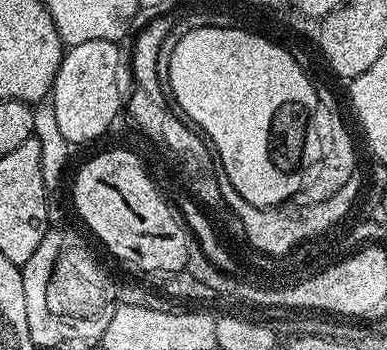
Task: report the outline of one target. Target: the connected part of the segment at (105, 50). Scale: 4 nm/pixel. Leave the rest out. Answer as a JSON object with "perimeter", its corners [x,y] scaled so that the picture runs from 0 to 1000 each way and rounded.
{"perimeter":[[[235,111],[235,123],[204,123],[202,129],[181,129],[165,143],[158,166],[158,189],[137,229],[137,251],[132,257],[132,286],[142,306],[145,349],[152,351],[152,371],[163,380],[163,391],[178,403],[181,417],[220,414],[227,403],[240,403],[248,391],[261,391],[292,357],[292,343],[302,334],[302,320],[315,320],[318,289],[313,300],[313,137],[315,131],[297,117],[269,117],[266,111]]]}

